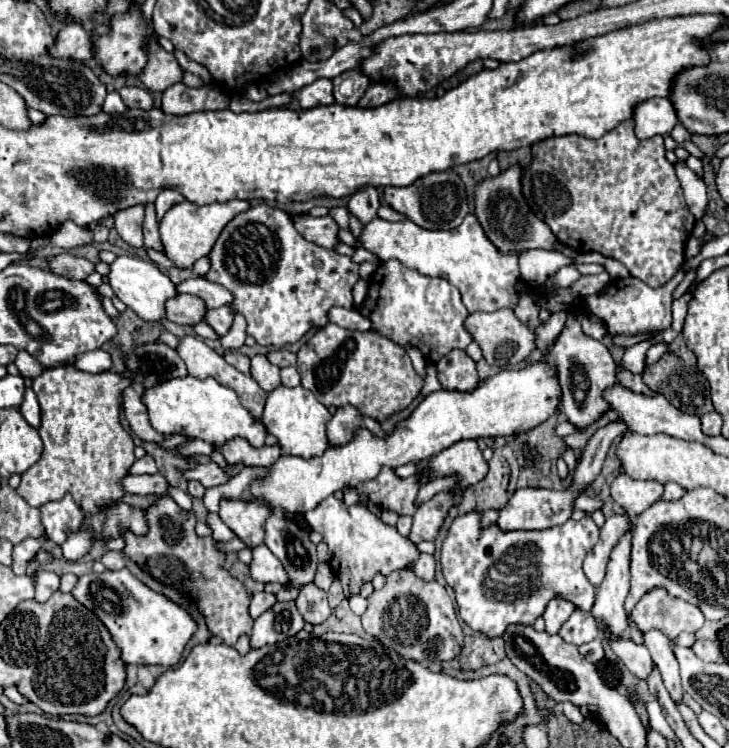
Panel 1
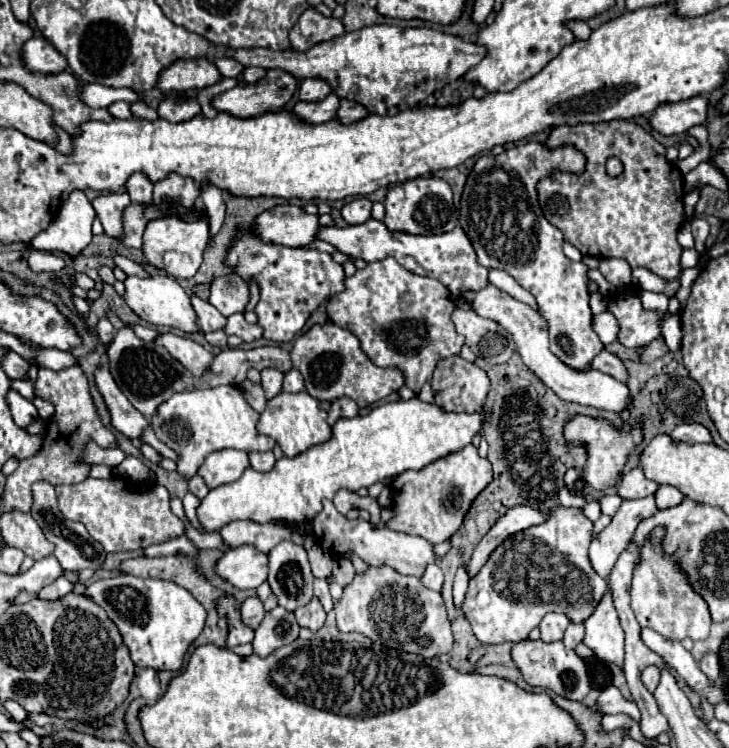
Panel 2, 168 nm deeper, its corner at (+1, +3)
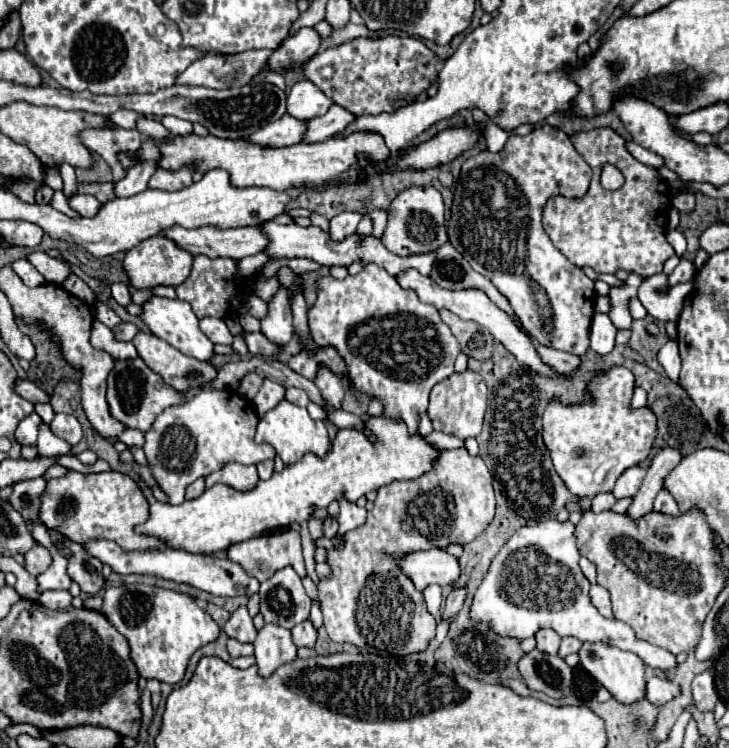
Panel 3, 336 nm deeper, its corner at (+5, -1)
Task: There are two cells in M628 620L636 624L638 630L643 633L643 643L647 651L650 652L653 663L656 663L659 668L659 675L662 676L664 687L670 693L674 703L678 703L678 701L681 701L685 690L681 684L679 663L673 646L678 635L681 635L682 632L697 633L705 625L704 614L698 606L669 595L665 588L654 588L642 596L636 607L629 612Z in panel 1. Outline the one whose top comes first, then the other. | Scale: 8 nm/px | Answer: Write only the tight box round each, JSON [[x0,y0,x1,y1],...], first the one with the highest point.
[[628,588,706,641],[643,629,685,703]]

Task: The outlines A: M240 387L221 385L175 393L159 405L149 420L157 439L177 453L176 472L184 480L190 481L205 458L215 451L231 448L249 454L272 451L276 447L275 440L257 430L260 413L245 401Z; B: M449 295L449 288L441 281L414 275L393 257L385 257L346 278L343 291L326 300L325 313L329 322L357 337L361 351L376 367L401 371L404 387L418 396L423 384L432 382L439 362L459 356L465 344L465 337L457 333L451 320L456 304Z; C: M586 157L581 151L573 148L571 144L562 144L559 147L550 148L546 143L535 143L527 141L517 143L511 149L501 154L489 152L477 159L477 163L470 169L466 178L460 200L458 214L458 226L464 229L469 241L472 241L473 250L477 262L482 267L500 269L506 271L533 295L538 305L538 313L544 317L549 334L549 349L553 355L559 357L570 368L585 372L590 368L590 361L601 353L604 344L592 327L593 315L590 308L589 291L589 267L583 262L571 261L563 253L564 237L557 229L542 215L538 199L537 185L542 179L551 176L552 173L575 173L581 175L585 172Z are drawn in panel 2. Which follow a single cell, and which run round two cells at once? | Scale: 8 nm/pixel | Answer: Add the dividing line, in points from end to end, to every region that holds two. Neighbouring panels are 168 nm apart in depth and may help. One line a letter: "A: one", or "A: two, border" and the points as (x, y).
A: one
B: one
C: one

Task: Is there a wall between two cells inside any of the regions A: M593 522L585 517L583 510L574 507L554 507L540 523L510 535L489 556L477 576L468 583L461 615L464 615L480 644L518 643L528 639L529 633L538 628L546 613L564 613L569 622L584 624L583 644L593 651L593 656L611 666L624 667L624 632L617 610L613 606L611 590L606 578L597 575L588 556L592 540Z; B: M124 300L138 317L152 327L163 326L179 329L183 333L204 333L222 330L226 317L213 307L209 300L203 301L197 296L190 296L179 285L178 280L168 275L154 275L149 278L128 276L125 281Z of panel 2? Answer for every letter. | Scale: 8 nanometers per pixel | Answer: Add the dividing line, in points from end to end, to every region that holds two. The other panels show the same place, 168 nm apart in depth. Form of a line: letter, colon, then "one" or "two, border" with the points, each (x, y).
A: two, border (607, 589), (596, 607), (584, 620), (584, 623)
B: two, border (190, 296), (190, 302), (196, 315), (196, 322), (202, 332)

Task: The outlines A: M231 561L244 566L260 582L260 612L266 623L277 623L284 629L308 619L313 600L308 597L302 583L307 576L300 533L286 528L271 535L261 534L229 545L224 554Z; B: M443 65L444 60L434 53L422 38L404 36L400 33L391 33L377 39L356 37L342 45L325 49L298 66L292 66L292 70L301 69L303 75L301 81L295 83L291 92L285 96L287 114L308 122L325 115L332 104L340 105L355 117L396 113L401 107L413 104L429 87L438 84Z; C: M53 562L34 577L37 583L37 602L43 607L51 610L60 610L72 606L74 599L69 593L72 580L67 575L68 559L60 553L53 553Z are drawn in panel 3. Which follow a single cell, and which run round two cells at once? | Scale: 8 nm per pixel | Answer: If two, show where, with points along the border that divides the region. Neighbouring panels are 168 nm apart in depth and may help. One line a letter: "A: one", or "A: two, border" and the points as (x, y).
A: two, border (301, 578), (290, 564), (286, 564), (260, 582)
B: two, border (302, 78), (310, 80), (334, 103)
C: two, border (68, 590), (47, 589), (40, 594)

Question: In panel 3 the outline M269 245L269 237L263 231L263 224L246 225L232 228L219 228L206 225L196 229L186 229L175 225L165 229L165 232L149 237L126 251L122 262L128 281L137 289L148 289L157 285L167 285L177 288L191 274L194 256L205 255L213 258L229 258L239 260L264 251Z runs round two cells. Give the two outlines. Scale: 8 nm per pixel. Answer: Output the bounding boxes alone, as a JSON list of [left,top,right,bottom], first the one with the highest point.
[[160,224,269,260],[122,234,194,290]]

